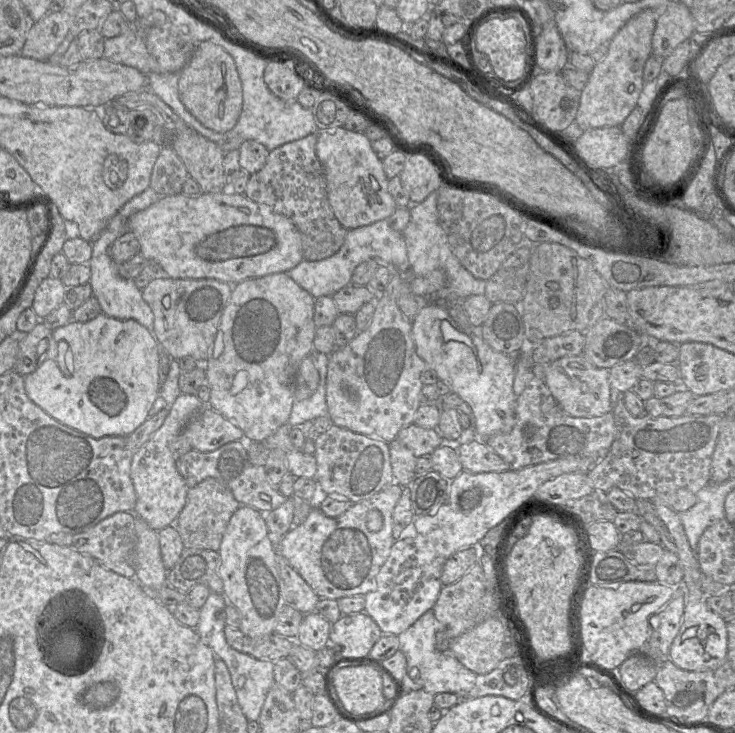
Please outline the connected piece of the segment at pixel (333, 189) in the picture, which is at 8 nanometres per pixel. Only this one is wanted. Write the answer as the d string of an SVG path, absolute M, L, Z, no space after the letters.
M344 127L319 131L316 155L324 169L329 204L343 227L351 230L366 226L387 219L396 211L398 207L389 192L389 179L382 160L377 157L364 133Z

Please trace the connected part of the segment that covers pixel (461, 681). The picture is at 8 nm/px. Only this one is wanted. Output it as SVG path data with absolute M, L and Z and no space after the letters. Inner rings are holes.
M431 609L398 635L399 649L404 653L407 661L406 673L403 679L401 679L404 694L419 689L423 689L434 696L442 692L463 694L473 688L477 674L461 664L450 652L440 652L436 649L435 634L437 629L438 622ZM413 667L419 670L419 677L417 679L410 677L410 671Z

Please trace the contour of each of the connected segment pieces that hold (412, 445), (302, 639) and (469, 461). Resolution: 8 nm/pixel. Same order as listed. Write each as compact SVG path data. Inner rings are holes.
M416 424L403 428L396 439L409 448L417 458L431 455L444 443L436 428L427 429Z
M312 611L303 615L296 641L313 651L327 646L331 623L318 612Z
M474 439L470 443L457 448L463 471L471 473L503 472L509 465L482 439Z

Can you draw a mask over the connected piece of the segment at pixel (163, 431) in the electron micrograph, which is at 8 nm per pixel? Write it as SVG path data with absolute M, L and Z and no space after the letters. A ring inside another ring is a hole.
M181 393L174 403L168 406L169 414L161 427L133 454L131 479L136 493L133 513L156 531L175 525L176 519L186 503L189 488L177 470L176 457L170 451L170 443L183 432L188 421L203 406L204 404L196 395Z

